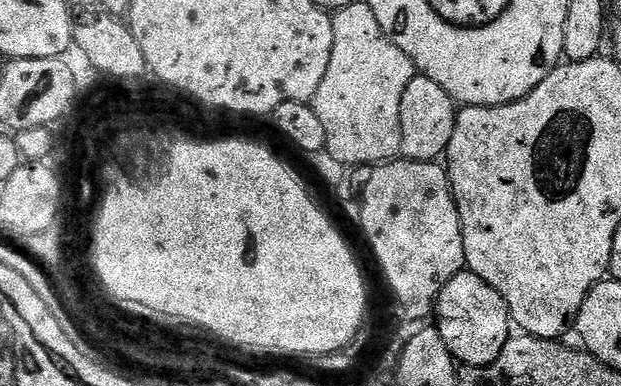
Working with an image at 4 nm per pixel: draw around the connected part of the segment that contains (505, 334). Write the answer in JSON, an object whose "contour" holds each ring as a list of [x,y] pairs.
{"contour":[[[467,268],[447,280],[443,292],[439,292],[435,303],[436,318],[435,328],[439,336],[443,336],[443,344],[447,344],[451,356],[462,367],[490,366],[511,337],[511,319],[503,296],[499,296],[487,280],[479,280],[479,276]]]}

